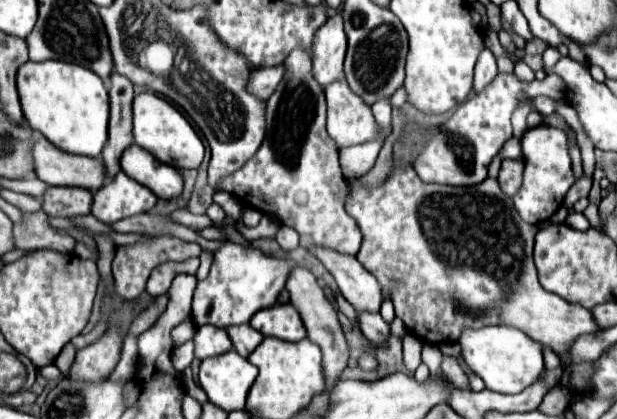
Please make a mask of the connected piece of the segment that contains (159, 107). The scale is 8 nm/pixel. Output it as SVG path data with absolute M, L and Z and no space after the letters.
M142 92L134 98L134 142L176 170L198 168L204 158L204 144L190 122L168 100L152 92Z

